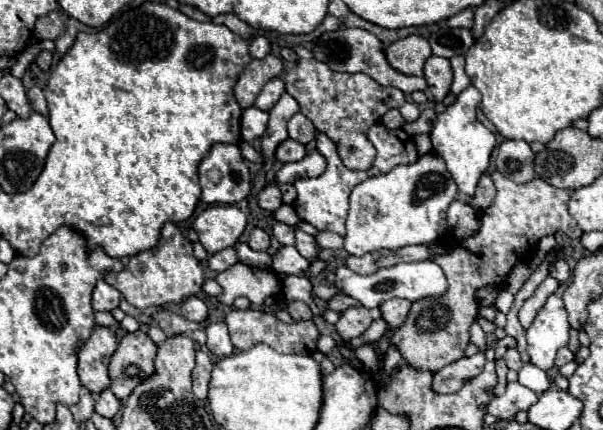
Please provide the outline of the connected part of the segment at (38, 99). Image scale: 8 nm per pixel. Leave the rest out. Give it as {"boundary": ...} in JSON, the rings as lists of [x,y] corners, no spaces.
{"boundary":[[[31,88],[29,92],[27,92],[27,98],[29,98],[29,104],[31,104],[31,108],[35,110],[35,112],[39,112],[39,114],[43,114],[43,116],[47,116],[49,114],[49,110],[47,110],[47,102],[45,102],[45,96],[43,96],[43,90],[41,88]]]}

